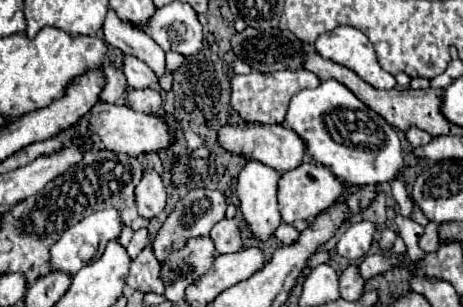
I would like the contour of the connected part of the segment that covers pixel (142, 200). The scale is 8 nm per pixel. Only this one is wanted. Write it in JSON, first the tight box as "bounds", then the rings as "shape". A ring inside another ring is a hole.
{"bounds":[136,171,166,219],"shape":[[[156,171],[144,173],[142,181],[136,187],[136,205],[138,215],[144,219],[154,219],[166,207],[166,191],[160,175]]]}

